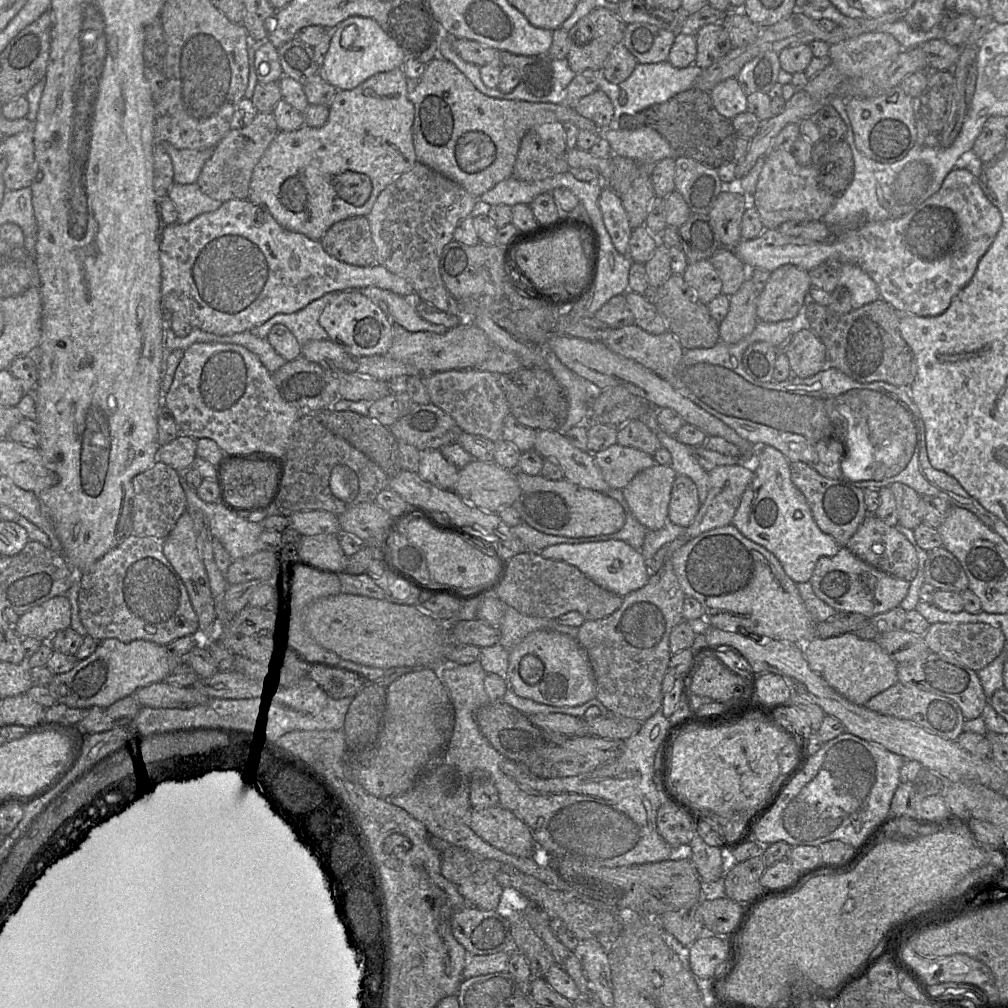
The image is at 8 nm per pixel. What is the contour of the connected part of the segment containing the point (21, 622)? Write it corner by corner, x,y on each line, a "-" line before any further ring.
66,595
53,597
33,607
12,625
21,638
31,637
48,642
58,631
70,627
71,604

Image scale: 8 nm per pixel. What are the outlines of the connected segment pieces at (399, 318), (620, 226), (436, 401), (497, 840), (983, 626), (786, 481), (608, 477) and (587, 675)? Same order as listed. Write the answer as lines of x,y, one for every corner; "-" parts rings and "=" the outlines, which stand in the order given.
365,287
365,288
359,289
359,290
349,290
349,291
360,291
364,296
371,299
372,301
384,301
389,309
389,314
391,316
393,324
397,324
408,331
431,332
431,333
441,335
441,334
444,334
445,332
447,332
447,330
449,330
444,325
437,325
437,324
433,324
433,323
426,321
418,314
418,312
417,312
417,297
416,296
403,296
403,295
396,294
392,291
385,290
385,289
378,288
378,287
=
605,186
600,193
598,204
613,245
622,255
628,255
633,228
620,197
=
463,369
422,375
430,403
448,413
463,432
481,435
494,442
502,439
503,422
510,411
497,374
=
501,805
473,810
470,827
484,841
507,854
531,858
537,849
531,830
=
934,623
923,638
930,651
953,658
975,672
990,664
1006,643
1003,632
986,623
=
759,446
754,454
754,477
745,489
732,519
739,532
771,552
797,584
810,581
820,557
837,554
840,546
816,524
804,495
791,480
790,461
773,446
=
617,443
594,454
594,460
609,487
620,490
639,472
656,464
652,455
=
552,630
534,631
510,651
508,684
519,697
556,707
580,706
597,696
597,682
586,649
577,639

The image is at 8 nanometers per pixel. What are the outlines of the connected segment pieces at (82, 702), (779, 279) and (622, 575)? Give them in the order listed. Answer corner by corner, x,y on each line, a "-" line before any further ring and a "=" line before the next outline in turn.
104,639
98,643
96,650
69,671
54,674
48,684
48,689
56,703
65,704
73,708
107,707
114,702
133,695
139,688
156,682
165,682
166,677
184,658
174,658
162,646
147,640
134,640
123,643
117,639
=
791,264
775,269
758,294
759,321
798,320
801,323
801,313
811,287
809,271
=
622,540
556,544
546,547
540,554
546,559
565,561
575,566
596,584
621,597
645,586
651,576
640,550

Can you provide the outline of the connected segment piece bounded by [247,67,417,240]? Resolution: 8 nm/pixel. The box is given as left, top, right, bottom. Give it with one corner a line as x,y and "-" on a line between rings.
402,67
377,73
352,90
338,90
329,105
328,120
323,126
303,125
294,131
278,131
253,170
247,199
253,204
267,209
278,224
286,230
303,234
311,240
320,240
334,223
354,216
367,216
381,191
396,178
413,168
417,162
412,138
413,121
414,106
408,99
407,77

